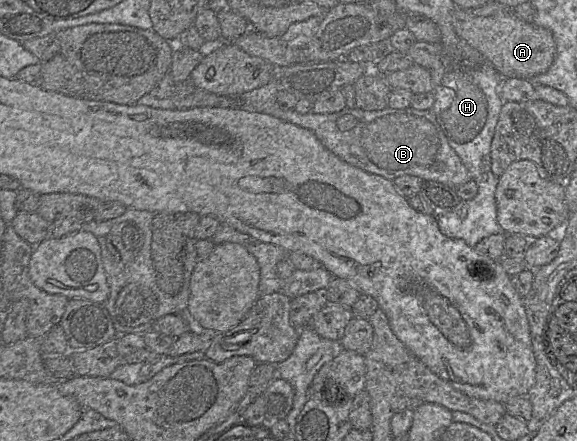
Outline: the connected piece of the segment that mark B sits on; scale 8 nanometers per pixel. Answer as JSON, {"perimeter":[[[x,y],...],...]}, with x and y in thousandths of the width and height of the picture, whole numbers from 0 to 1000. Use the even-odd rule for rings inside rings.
{"perimeter":[[[478,156],[477,161],[477,172],[459,193],[440,202],[433,209],[423,211],[416,218],[411,218],[412,224],[412,240],[418,247],[428,249],[428,252],[437,252],[437,254],[447,254],[447,256],[458,256],[458,259],[464,259],[470,261],[473,265],[478,265],[482,270],[487,270],[490,274],[496,277],[503,277],[506,281],[516,283],[520,288],[525,290],[532,290],[539,297],[544,299],[544,304],[549,308],[549,313],[556,320],[556,324],[574,345],[577,345],[581,351],[584,351],[589,361],[593,361],[594,365],[620,379],[638,392],[643,395],[652,395],[657,399],[662,399],[672,408],[685,408],[688,401],[698,399],[698,397],[718,397],[723,399],[726,404],[730,404],[735,410],[756,410],[756,413],[764,413],[769,415],[780,424],[790,426],[792,422],[804,417],[811,410],[816,408],[815,397],[811,392],[809,381],[806,379],[806,374],[801,370],[797,356],[792,351],[792,347],[785,340],[785,336],[778,329],[775,313],[771,308],[771,304],[768,302],[764,288],[761,286],[754,261],[750,259],[749,249],[723,249],[714,245],[712,240],[700,245],[700,247],[683,247],[683,245],[676,245],[676,243],[669,243],[664,249],[652,249],[652,252],[636,252],[636,249],[627,249],[622,245],[596,245],[594,249],[588,252],[588,254],[579,254],[574,259],[544,259],[541,254],[534,256],[534,259],[520,259],[515,256],[510,247],[508,249],[489,249],[482,236],[480,236],[480,227],[478,227],[478,215],[482,204],[485,202],[484,190],[480,186],[480,163],[484,156]]]}

